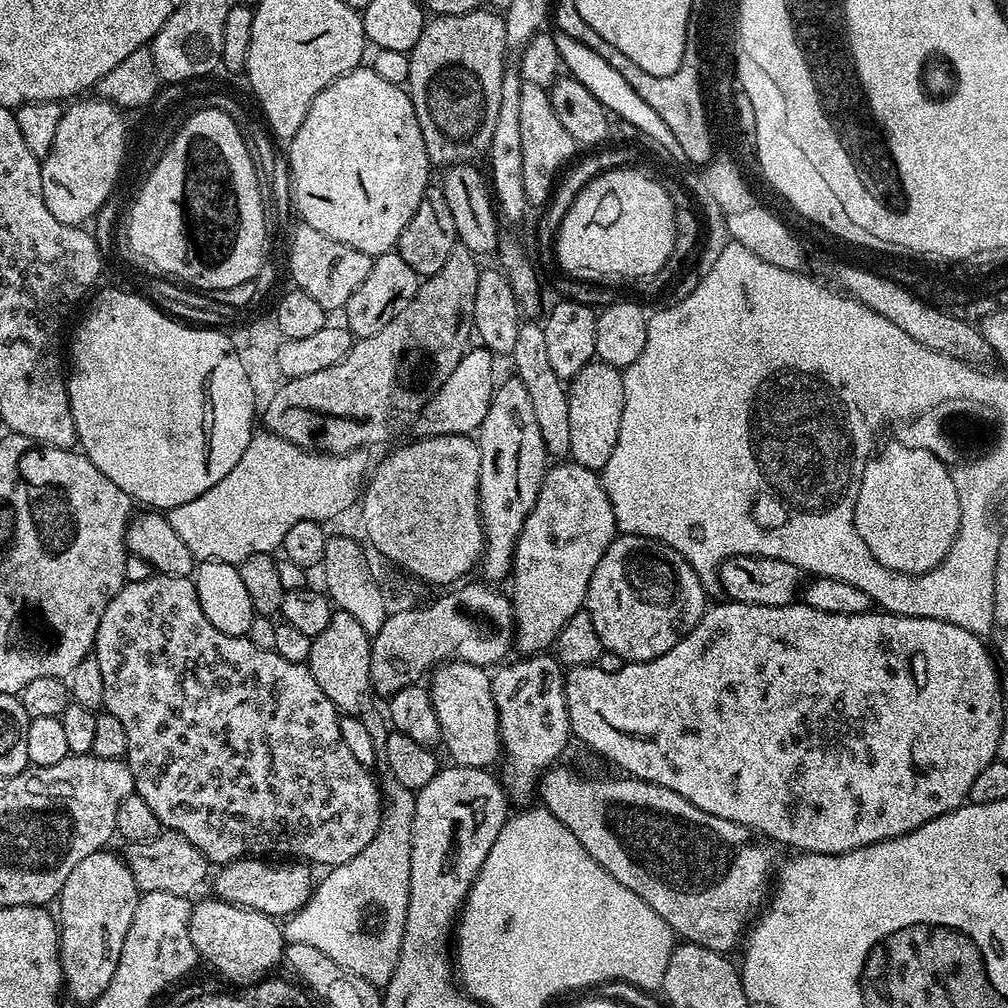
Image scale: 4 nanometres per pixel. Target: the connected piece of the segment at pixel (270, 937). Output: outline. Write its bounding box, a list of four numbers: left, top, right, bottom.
[190,898,286,980]

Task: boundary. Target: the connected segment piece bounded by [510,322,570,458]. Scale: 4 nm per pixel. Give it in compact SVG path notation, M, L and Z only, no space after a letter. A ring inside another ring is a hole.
M521 323L518 338L514 342L514 350L510 353L511 360L516 367L515 379L520 380L530 394L530 407L534 409L534 419L538 421L538 430L542 430L542 442L546 446L549 457L567 457L570 453L568 390L565 381L560 380L558 374L554 374L554 366L550 366L543 323Z

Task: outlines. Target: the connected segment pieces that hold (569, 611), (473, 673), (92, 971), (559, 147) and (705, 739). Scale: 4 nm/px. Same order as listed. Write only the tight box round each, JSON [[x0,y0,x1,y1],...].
[[510,462,617,656],[431,660,502,769],[58,850,141,1005],[519,84,578,206],[564,602,1006,854]]

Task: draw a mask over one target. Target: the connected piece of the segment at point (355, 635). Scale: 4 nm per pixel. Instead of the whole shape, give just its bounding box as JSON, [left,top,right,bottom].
[306,610,372,714]

